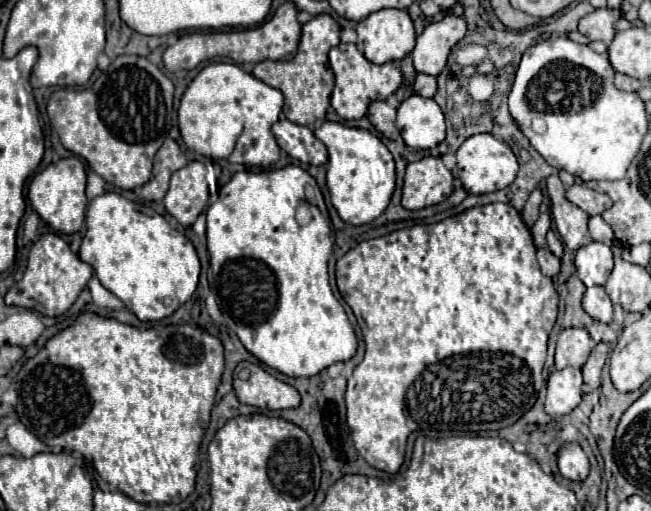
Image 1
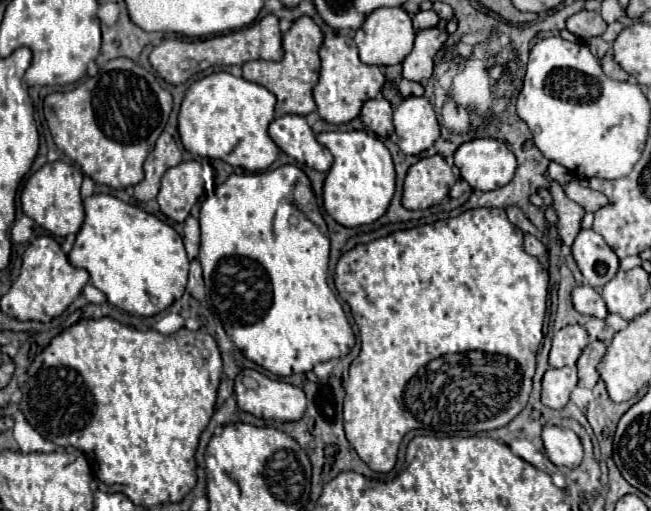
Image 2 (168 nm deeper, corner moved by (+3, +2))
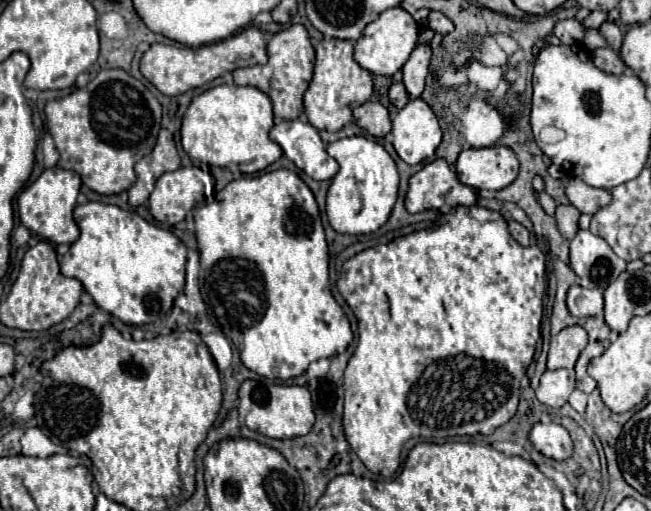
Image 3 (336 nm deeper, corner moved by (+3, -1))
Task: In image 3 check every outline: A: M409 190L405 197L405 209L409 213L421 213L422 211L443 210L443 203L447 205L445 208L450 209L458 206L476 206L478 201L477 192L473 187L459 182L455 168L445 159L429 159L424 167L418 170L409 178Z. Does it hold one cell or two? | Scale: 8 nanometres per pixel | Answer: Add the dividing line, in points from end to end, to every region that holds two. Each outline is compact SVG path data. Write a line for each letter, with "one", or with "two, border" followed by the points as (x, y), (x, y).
A: one

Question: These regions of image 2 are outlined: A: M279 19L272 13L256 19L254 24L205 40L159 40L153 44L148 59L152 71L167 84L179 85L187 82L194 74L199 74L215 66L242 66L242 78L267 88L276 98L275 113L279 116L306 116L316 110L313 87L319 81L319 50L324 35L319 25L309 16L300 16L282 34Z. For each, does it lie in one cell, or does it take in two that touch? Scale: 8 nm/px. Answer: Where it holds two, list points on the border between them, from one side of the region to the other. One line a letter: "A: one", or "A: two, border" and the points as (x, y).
A: two, border (282, 34), (280, 37), (282, 54), (279, 59), (252, 59), (245, 61), (241, 65)

